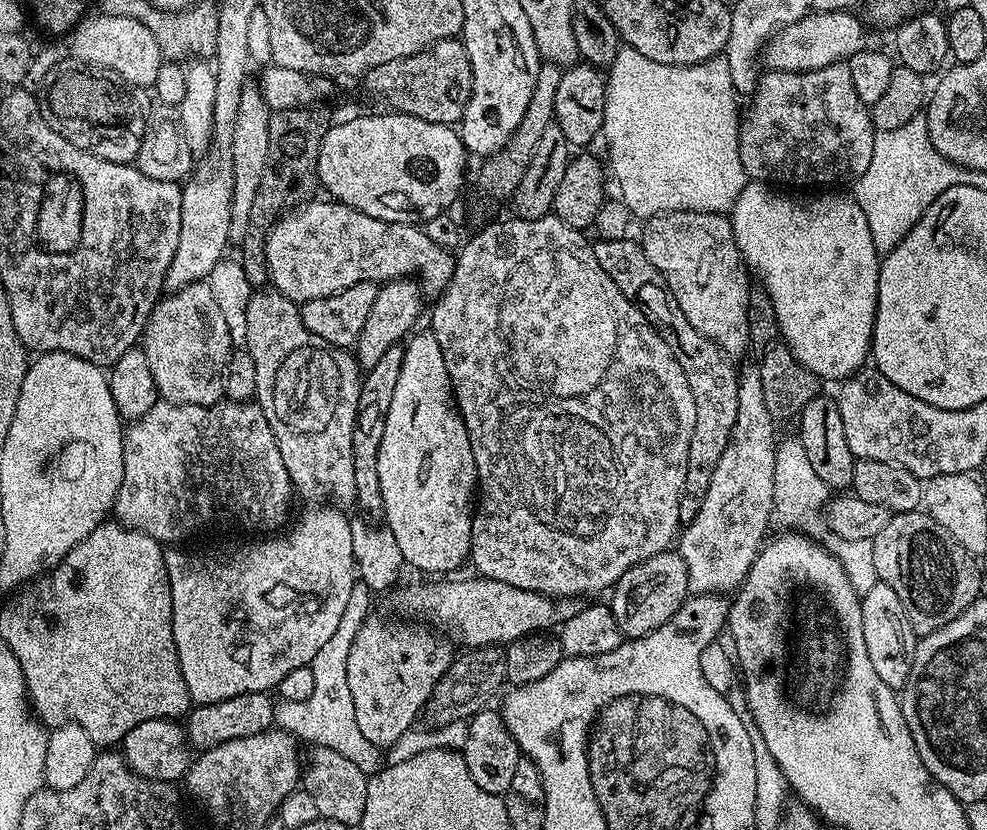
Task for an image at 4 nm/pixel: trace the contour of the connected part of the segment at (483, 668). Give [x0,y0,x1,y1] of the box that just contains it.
[422,646,507,726]

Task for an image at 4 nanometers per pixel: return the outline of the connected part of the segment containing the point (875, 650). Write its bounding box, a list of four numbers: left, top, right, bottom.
[860,582,918,690]

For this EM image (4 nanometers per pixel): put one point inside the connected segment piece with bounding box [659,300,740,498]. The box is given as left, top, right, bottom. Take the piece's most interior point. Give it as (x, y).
(714, 381)

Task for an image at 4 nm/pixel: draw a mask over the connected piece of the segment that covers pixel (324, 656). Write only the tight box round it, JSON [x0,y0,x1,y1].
[274,519,405,775]

